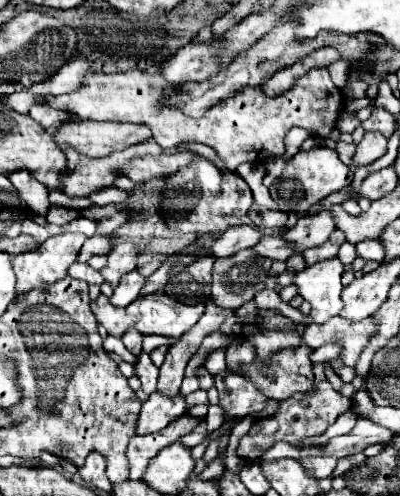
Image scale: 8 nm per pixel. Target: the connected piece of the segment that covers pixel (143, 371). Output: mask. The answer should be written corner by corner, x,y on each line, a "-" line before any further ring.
146,352
140,354
140,362
136,366
136,372
140,376
140,382
142,382
142,390
146,394
154,392
156,390
156,384
158,384
158,368
152,364
150,356

